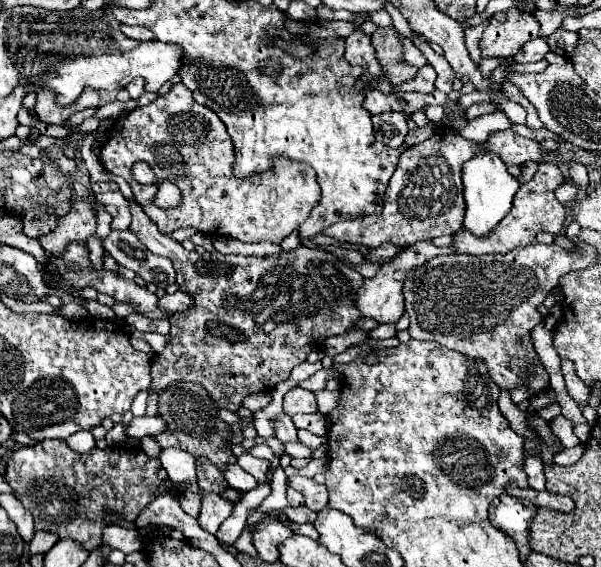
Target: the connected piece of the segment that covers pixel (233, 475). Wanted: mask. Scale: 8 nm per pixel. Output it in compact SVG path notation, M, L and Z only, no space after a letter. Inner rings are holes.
M238 464L236 466L230 466L230 470L226 470L226 482L232 486L232 488L236 488L236 490L240 490L240 492L248 492L248 490L252 490L252 488L256 488L256 480L248 474L248 472L244 472Z

